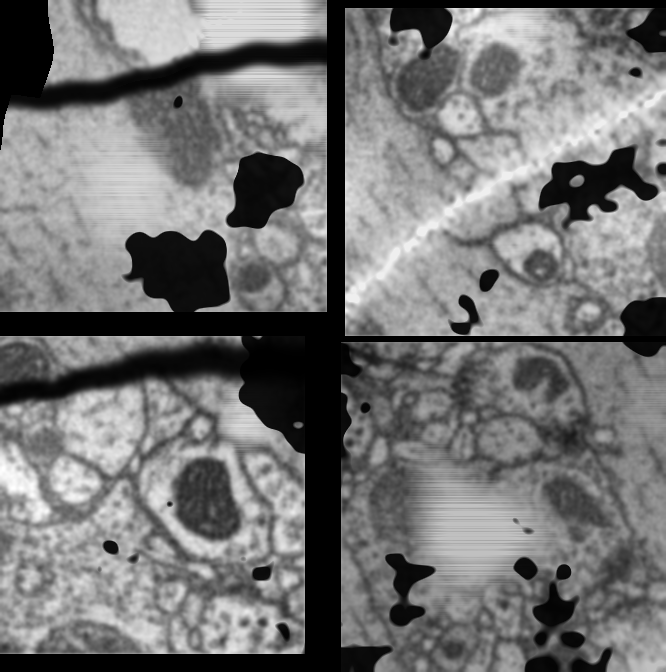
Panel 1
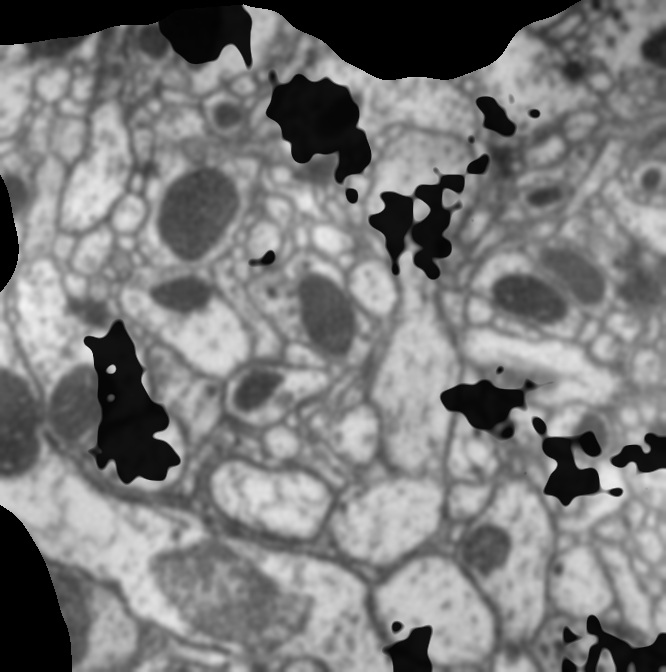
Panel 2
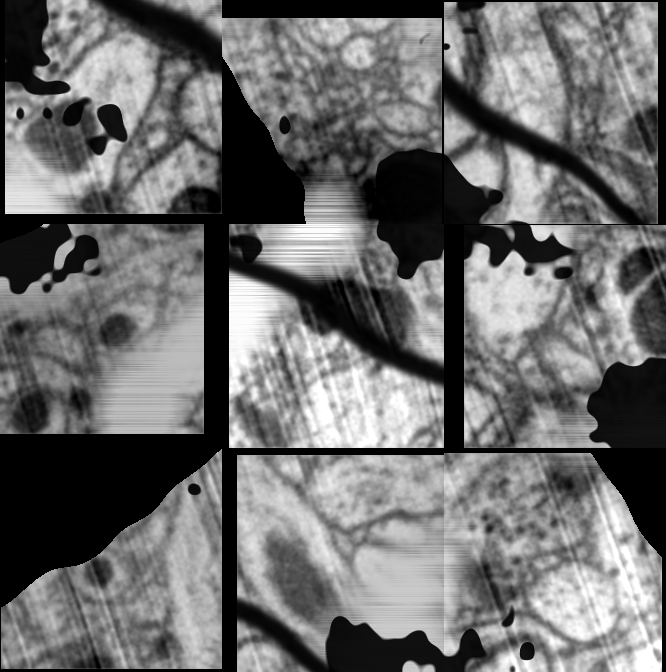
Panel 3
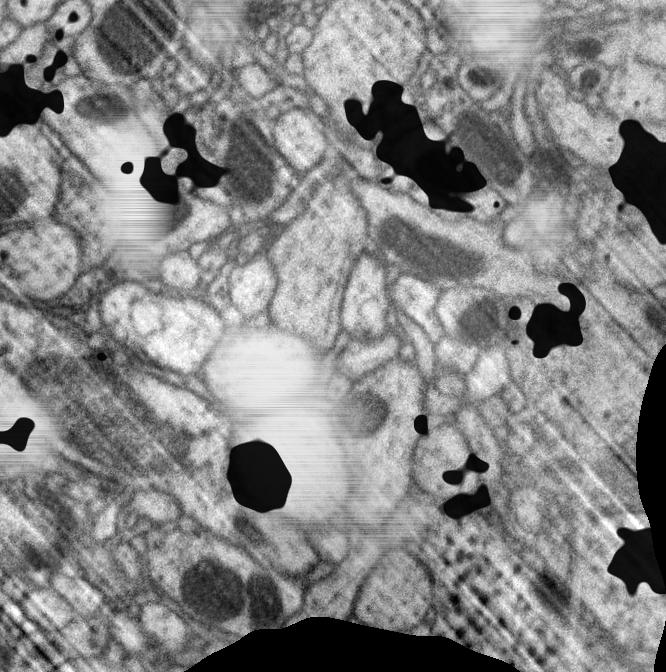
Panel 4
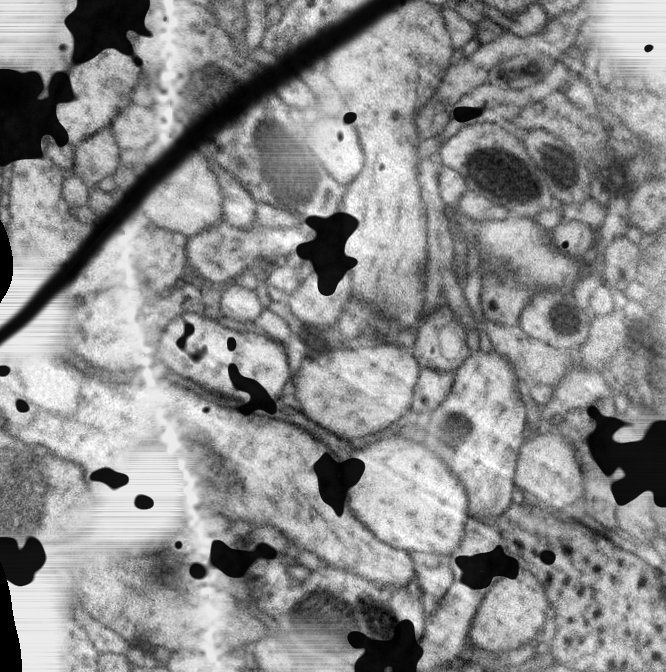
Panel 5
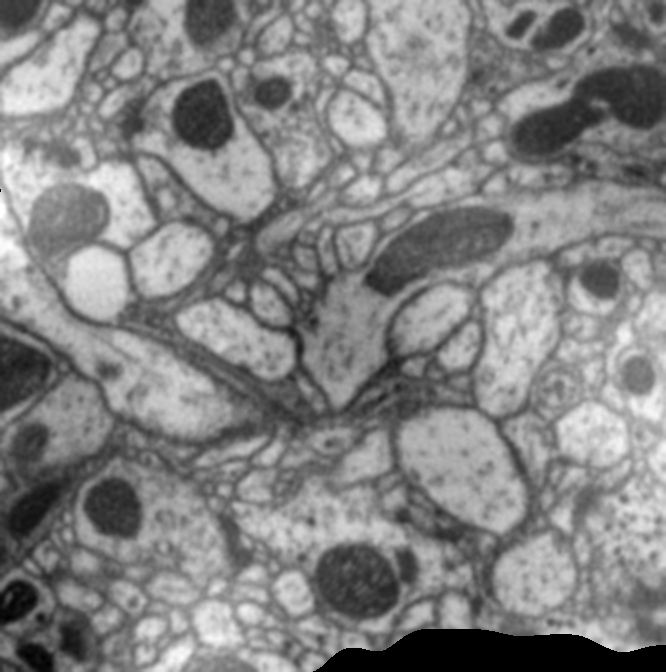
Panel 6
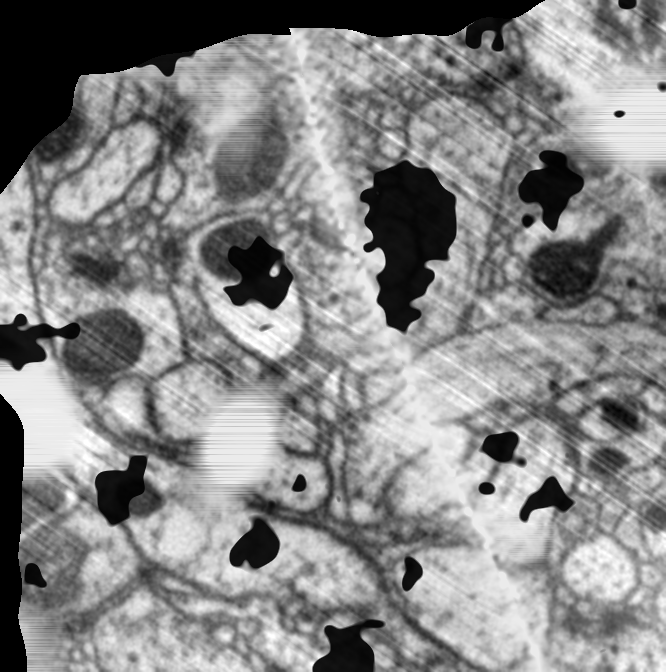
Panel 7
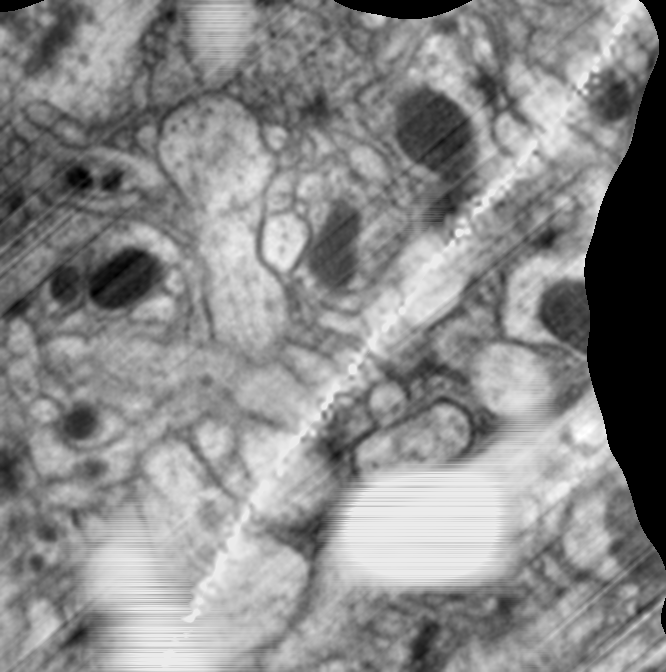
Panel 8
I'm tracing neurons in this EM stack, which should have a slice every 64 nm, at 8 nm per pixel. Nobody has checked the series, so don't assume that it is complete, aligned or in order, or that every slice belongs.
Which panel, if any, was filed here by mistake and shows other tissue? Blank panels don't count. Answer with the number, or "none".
1

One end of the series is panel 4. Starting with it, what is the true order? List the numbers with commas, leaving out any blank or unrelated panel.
4, 2, 5, 8, 7, 3, 6

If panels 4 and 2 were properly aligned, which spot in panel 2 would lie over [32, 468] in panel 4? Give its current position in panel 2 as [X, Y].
[169, 662]

